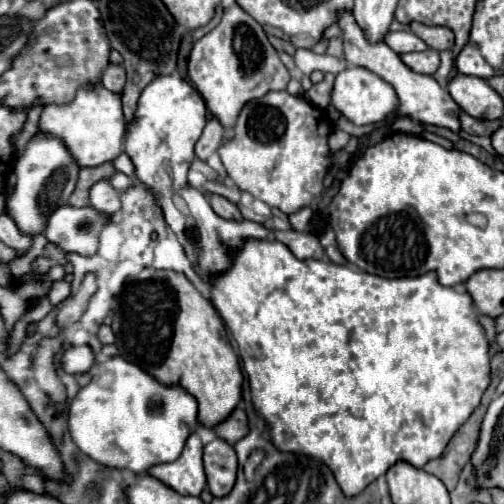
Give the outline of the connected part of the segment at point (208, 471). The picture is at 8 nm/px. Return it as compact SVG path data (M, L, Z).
M215 438L204 447L203 466L211 494L217 498L227 496L235 484L237 474L237 454L233 446L221 438Z

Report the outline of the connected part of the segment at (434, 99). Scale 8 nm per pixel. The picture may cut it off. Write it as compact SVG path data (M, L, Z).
M341 12L339 26L345 32L345 36L343 36L345 60L355 64L355 66L363 66L363 68L371 70L377 76L381 76L385 82L389 82L395 88L397 96L399 96L399 110L397 110L399 114L407 114L409 118L419 120L423 124L431 124L431 126L439 126L439 128L449 128L451 132L459 132L461 130L461 124L459 124L461 108L449 96L449 92L437 84L437 80L433 76L411 72L411 68L407 68L403 64L401 56L397 52L393 52L385 42L379 42L379 44L367 42L363 30L359 28L359 24L355 22L351 12Z

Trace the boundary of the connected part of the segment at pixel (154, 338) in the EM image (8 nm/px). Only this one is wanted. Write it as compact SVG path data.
M155 268L141 270L125 286L117 318L117 324L111 324L111 328L117 338L115 346L119 348L119 356L143 368L159 384L181 386L183 390L187 390L187 394L191 394L199 404L197 420L201 426L215 428L235 410L243 394L243 374L239 368L239 358L227 340L225 324L215 312L213 304L199 294L199 290L185 278L185 274Z

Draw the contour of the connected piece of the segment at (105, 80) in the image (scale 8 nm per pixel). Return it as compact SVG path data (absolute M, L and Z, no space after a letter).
M109 64L107 70L103 72L103 78L101 78L101 84L115 92L115 94L121 94L123 86L125 86L125 72L123 72L123 66L117 66L117 64Z

